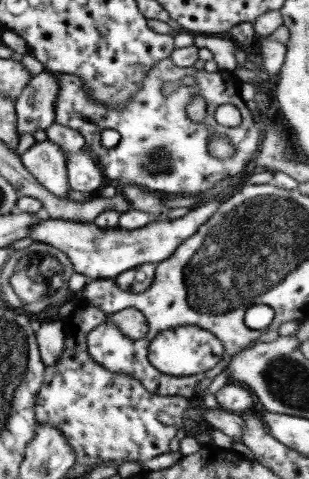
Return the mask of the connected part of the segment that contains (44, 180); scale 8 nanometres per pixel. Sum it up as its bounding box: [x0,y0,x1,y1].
[19,140,71,199]

